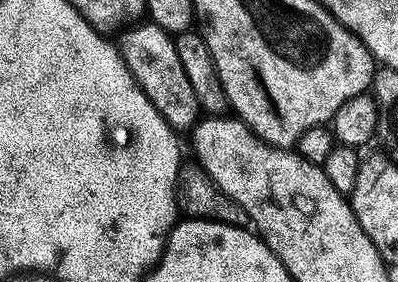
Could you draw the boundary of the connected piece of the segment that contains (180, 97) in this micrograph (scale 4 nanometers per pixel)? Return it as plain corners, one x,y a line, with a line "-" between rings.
149,20
131,24
117,35
116,45
122,53
124,64
128,64
128,72
136,80
136,84
152,100
156,112
164,116
164,120
175,132
189,131
200,121
200,107
196,100
196,92
192,92
192,83
184,73
180,64
180,55
176,52
176,44
171,34

